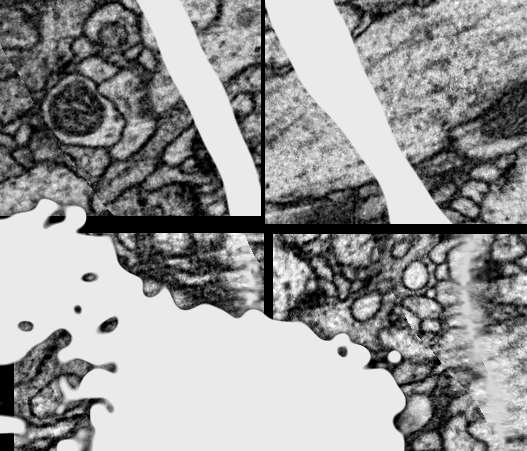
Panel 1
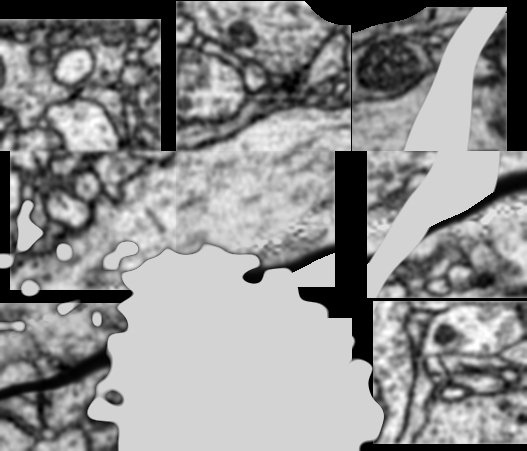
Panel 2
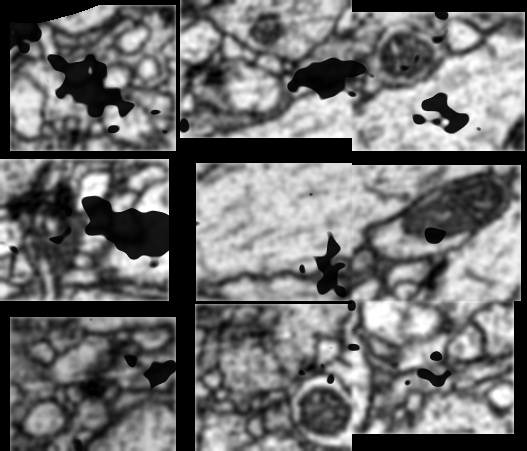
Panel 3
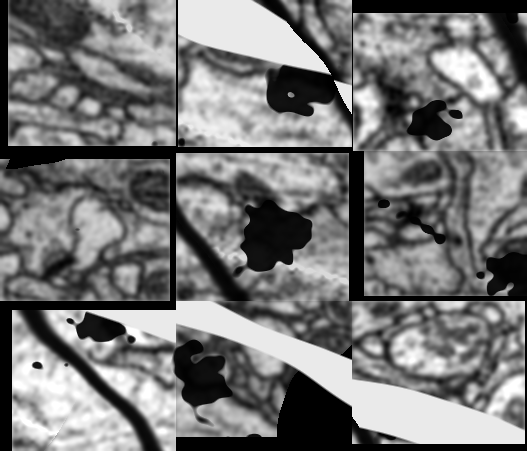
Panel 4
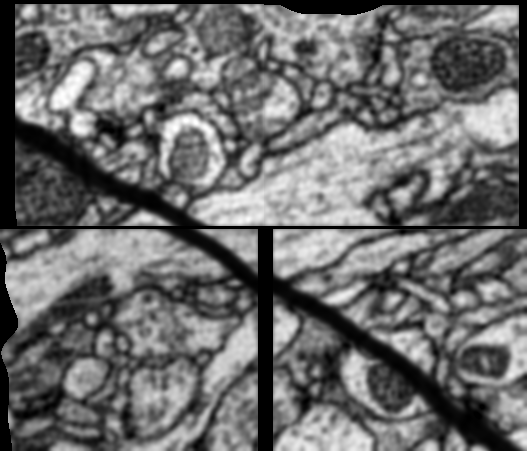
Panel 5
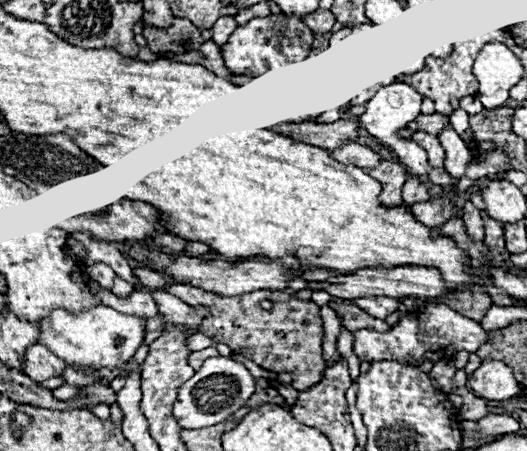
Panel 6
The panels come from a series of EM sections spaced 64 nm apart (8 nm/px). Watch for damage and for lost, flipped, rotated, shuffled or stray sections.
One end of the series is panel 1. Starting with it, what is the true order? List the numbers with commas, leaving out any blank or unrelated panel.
1, 3, 6, 2, 4, 5

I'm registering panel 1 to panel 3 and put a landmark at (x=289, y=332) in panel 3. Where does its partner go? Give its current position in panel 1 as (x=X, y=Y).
(x=43, y=33)

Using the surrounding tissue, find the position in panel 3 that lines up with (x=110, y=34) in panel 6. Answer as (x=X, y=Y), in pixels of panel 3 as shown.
(x=385, y=78)

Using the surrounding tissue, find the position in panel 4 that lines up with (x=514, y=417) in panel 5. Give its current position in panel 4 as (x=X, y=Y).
(x=379, y=221)

